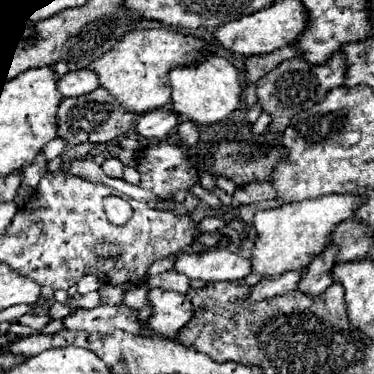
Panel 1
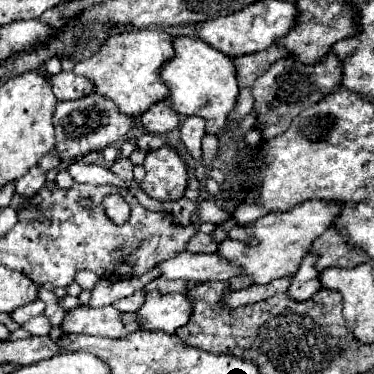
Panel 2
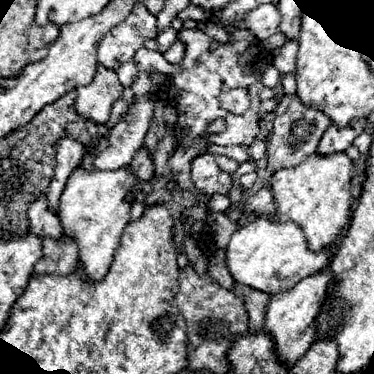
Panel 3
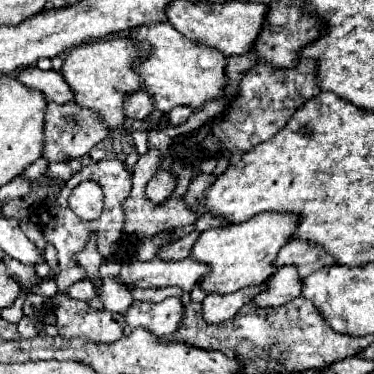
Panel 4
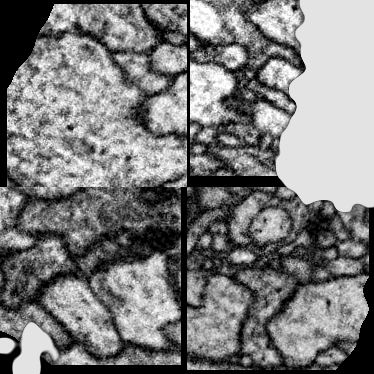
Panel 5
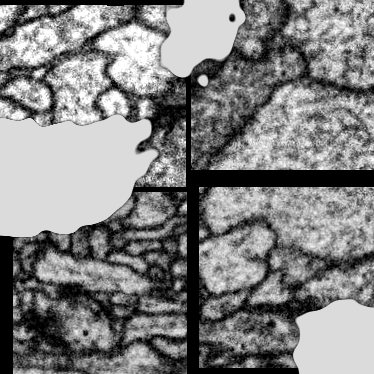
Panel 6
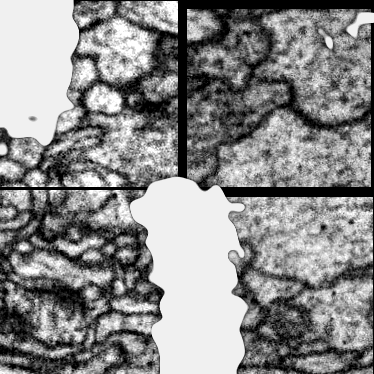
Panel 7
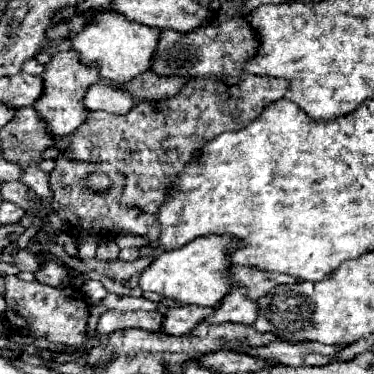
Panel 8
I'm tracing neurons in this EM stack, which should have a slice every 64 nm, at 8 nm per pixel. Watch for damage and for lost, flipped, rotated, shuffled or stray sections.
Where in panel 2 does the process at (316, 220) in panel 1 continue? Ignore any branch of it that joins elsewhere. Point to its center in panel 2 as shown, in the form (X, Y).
(280, 240)

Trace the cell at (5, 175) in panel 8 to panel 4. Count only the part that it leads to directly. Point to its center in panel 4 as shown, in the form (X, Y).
(56, 171)

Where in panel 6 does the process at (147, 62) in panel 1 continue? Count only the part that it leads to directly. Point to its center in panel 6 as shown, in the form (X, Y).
(78, 80)

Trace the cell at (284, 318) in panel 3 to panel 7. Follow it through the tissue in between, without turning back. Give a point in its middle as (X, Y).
(158, 10)

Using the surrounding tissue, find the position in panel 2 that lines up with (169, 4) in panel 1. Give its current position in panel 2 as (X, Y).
(169, 2)

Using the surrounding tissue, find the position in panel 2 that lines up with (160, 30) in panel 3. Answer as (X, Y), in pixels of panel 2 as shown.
(69, 300)

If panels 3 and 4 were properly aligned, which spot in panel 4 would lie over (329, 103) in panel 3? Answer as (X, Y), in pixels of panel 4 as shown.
(37, 117)

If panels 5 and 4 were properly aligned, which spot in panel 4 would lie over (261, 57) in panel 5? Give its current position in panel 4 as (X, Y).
(184, 325)

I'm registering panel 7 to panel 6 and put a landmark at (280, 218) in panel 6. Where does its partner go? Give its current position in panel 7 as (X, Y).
(266, 235)

